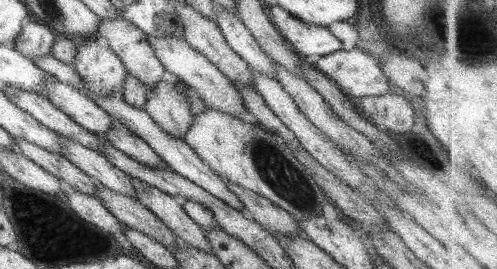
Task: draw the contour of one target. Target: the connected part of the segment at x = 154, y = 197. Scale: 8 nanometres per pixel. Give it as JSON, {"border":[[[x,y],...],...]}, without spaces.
{"border":[[[131,177],[136,188],[136,198],[150,209],[178,237],[184,239],[192,247],[212,253],[210,242],[206,238],[206,230],[198,226],[178,204],[171,194],[153,187],[136,177]]]}

